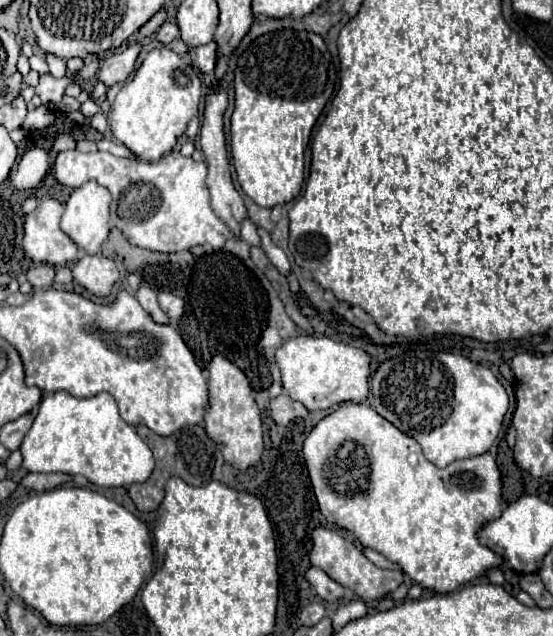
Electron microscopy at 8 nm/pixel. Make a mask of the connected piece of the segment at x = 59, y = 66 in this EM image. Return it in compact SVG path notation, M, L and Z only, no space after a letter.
M47 55L45 59L47 59L47 63L49 63L49 71L51 71L53 77L61 79L61 77L67 75L67 67L65 67L65 61L63 61L63 59L57 59L57 57L53 57L53 55Z

